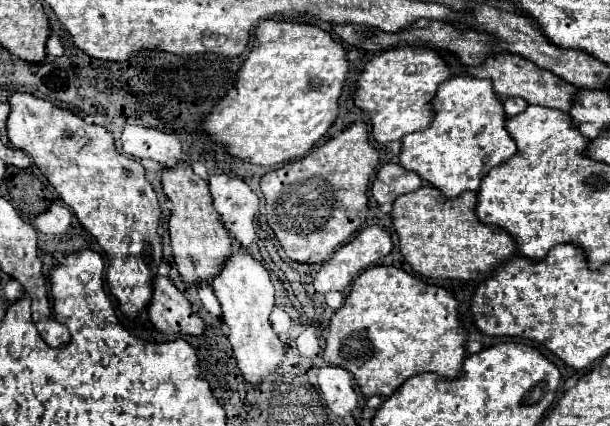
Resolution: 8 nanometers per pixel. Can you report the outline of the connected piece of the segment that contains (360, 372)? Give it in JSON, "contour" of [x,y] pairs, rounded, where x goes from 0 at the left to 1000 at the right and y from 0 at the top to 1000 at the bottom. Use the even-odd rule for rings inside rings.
{"contour":[[[610,624],[580,657],[564,718],[541,746],[528,845],[567,864],[580,883],[597,930],[616,925],[636,934],[649,911],[659,906],[659,897],[682,878],[711,873],[725,887],[751,887],[757,873],[757,845],[764,836],[761,803],[764,779],[751,742],[751,709],[734,681],[698,667],[675,643],[666,643],[659,629]]]}

